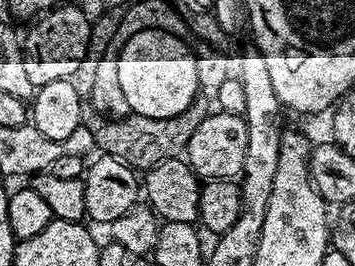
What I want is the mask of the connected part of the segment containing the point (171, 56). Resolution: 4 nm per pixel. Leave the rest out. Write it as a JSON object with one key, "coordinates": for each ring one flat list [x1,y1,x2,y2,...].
{"coordinates":[[142,32,134,34,125,44,118,58,119,83,131,111,150,119,170,119,191,106,197,92,201,91,200,68,183,39,166,32]]}

